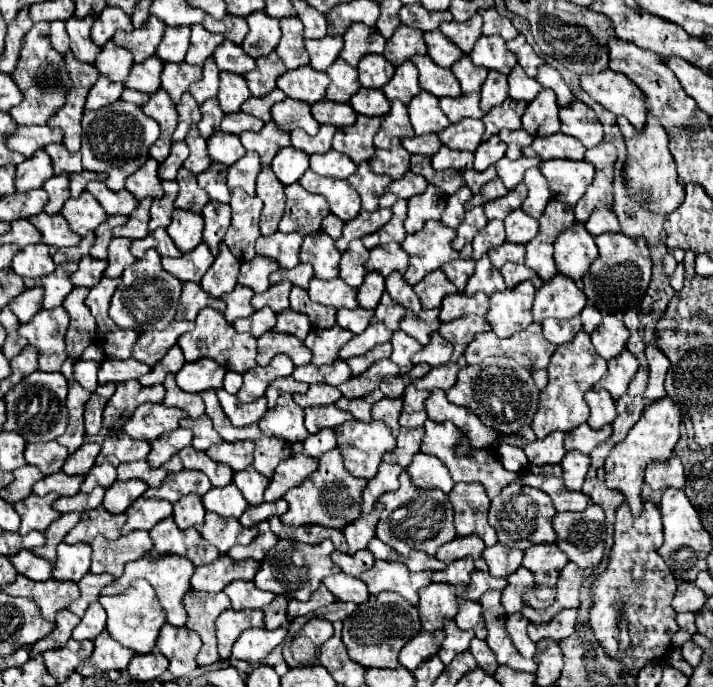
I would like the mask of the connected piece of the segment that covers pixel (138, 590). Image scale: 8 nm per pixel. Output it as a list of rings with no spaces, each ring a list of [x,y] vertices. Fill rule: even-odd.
[[[135,579],[129,589],[113,597],[99,599],[103,609],[107,611],[107,631],[121,645],[131,647],[135,653],[151,653],[155,651],[155,643],[161,627],[165,625],[165,613],[161,613],[161,605],[153,595],[151,585],[145,579]]]

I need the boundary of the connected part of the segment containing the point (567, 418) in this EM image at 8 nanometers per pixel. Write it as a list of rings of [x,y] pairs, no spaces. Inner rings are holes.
[[[581,331],[571,343],[557,347],[547,371],[549,385],[539,393],[539,409],[531,421],[531,429],[537,435],[537,439],[543,439],[557,429],[571,431],[589,419],[589,407],[585,405],[583,395],[605,375],[607,361],[595,353],[589,335]]]

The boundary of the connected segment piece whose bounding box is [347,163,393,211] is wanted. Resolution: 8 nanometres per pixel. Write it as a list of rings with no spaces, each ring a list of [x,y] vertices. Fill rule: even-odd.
[[[361,163],[357,167],[357,171],[347,177],[347,183],[353,185],[361,197],[361,205],[367,211],[373,211],[379,207],[379,197],[385,193],[385,189],[389,187],[393,179],[385,177],[385,175],[373,175],[367,163]]]

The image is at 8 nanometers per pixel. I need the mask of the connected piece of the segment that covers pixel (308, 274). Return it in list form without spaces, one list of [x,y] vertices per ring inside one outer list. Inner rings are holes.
[[[299,263],[297,267],[293,267],[293,269],[283,269],[281,273],[283,273],[283,279],[291,281],[293,285],[299,285],[299,287],[307,289],[307,287],[309,287],[309,281],[311,281],[311,277],[313,277],[313,267],[311,267],[309,263]]]

